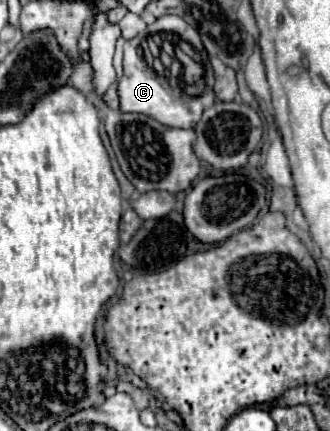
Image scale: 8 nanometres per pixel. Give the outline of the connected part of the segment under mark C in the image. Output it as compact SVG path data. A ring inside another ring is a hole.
M144 33L126 41L124 45L124 75L118 81L118 97L120 97L120 111L128 111L128 113L142 113L142 115L150 115L152 119L158 119L162 125L168 127L184 127L184 129L192 129L198 119L202 117L202 113L212 107L214 103L214 71L212 65L208 61L206 49L202 45L202 57L198 61L196 57L196 65L194 65L194 95L186 95L186 91L182 91L180 95L172 93L172 89L168 87L166 79L162 81L160 75L156 75L156 71L146 65L144 55L142 55L142 41L144 41ZM202 75L202 77L198 77ZM178 97L178 99L174 99Z

